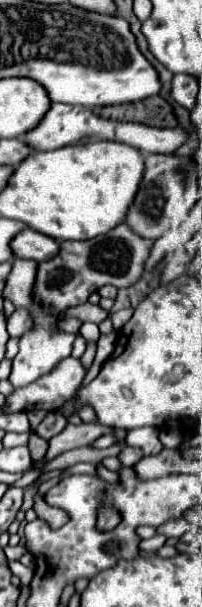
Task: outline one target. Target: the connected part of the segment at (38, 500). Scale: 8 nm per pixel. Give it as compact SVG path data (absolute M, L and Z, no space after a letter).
M35 495L35 505L33 505L33 509L37 511L37 515L39 517L43 517L53 529L57 529L57 527L63 527L67 521L69 521L69 515L63 511L63 509L57 509L57 507L51 507L51 505L47 505L45 501L43 501L43 497L39 497L39 495Z

